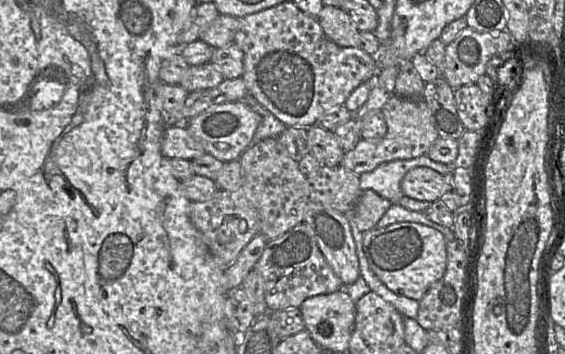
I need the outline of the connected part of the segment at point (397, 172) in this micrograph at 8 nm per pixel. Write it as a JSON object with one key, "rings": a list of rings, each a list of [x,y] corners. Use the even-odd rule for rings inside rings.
{"rings":[[[426,154],[408,160],[393,160],[380,164],[372,171],[360,174],[361,191],[371,189],[392,204],[399,204],[411,211],[422,212],[431,202],[404,196],[401,190],[401,181],[405,174],[421,166],[431,168],[443,175],[451,176],[453,172],[452,165],[435,162]]]}

